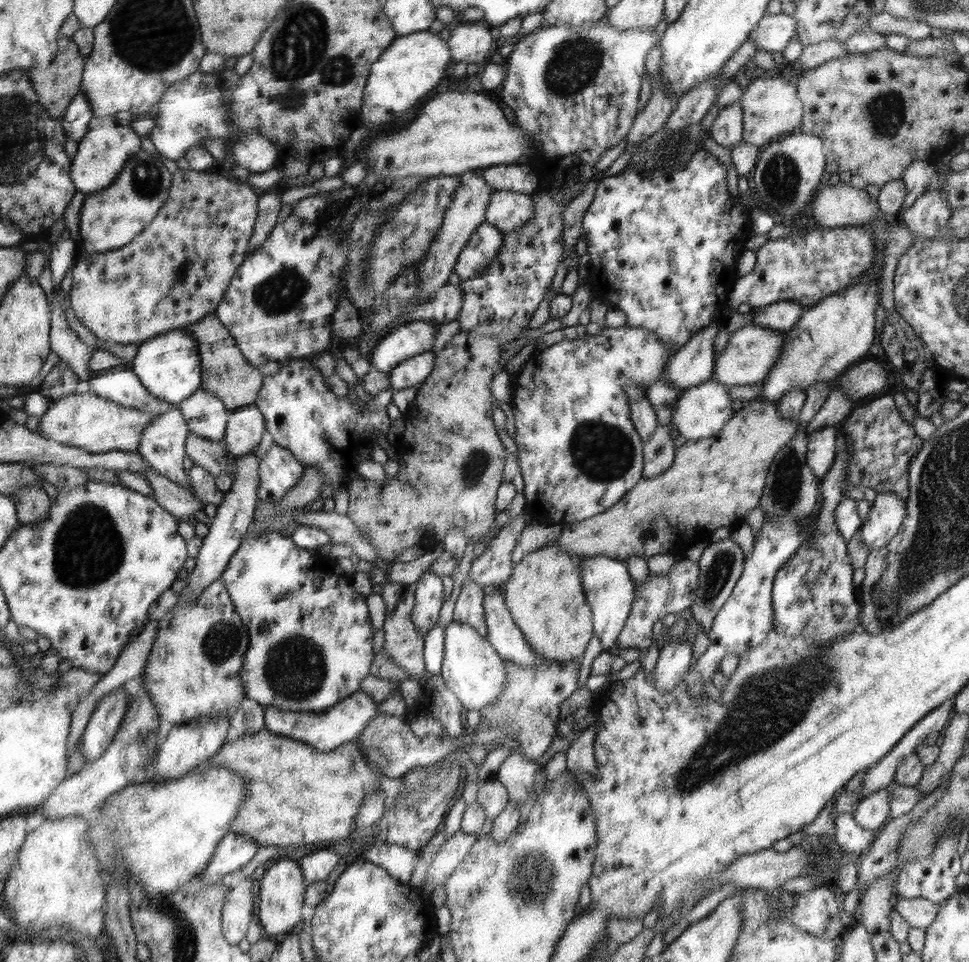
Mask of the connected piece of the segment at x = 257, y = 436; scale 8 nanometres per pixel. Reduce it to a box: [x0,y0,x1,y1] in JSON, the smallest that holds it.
[222,404,265,458]

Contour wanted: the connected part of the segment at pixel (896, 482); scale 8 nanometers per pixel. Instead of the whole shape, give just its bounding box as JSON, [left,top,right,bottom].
[844,392,923,500]

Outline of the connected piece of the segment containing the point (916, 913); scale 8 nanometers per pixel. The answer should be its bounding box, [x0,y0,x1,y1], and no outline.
[893,896,938,930]

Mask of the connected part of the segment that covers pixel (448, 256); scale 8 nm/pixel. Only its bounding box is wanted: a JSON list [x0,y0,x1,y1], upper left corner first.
[418,171,494,298]

